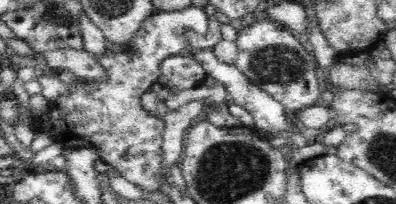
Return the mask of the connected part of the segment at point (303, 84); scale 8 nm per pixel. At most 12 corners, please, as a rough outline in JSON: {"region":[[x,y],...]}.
{"region":[[270,18],[241,27],[234,66],[286,110],[315,105],[318,62]]}

